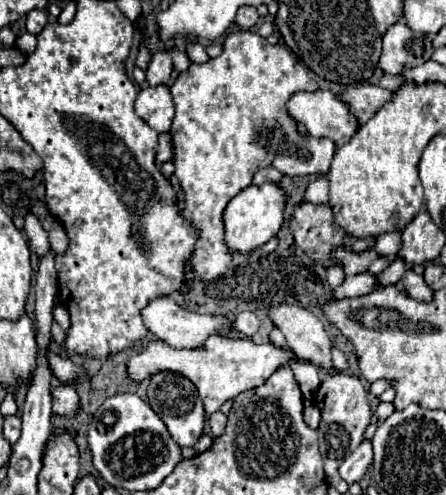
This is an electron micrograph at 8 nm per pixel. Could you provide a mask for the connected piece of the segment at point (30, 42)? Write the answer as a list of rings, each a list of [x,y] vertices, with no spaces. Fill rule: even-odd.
[[[24,32],[18,40],[16,40],[16,46],[22,50],[22,52],[34,52],[34,48],[36,48],[36,36],[32,36],[32,34],[28,34],[28,32]]]

